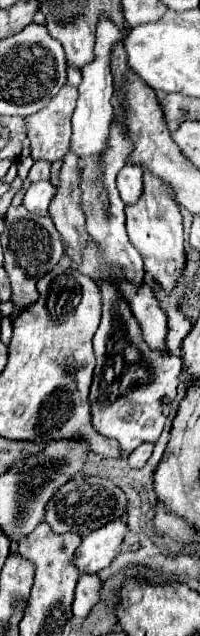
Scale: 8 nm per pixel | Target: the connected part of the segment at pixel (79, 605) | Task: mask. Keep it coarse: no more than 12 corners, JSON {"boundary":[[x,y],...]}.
{"boundary":[[83,574],[75,588],[73,616],[85,618],[99,600],[101,580]]}

